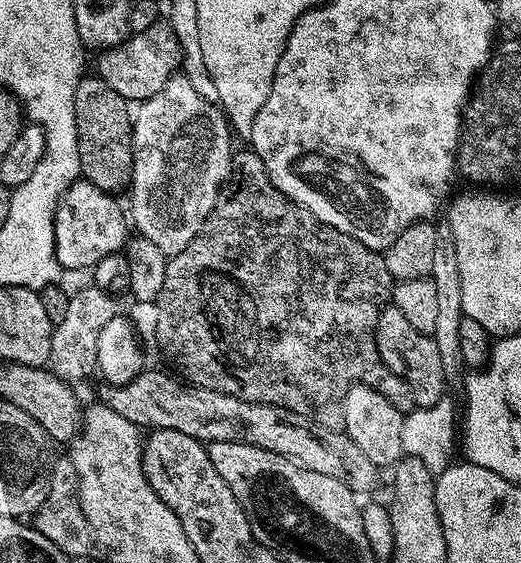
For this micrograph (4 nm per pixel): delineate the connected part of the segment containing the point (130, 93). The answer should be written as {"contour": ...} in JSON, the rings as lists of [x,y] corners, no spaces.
{"contour":[[[155,22],[148,30],[133,33],[125,43],[99,51],[96,75],[112,86],[127,102],[141,102],[152,98],[170,81],[180,68],[177,39],[169,23]]]}

